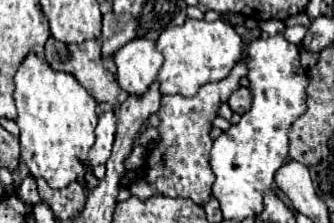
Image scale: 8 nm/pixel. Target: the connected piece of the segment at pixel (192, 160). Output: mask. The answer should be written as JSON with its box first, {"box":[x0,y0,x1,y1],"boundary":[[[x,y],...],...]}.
{"box":[130,56,248,204],"boundary":[[[242,56],[232,72],[212,84],[204,84],[196,96],[184,98],[184,96],[162,96],[162,106],[158,110],[160,116],[160,140],[154,146],[154,150],[148,154],[148,172],[138,178],[130,192],[138,198],[150,198],[156,194],[164,194],[170,198],[190,198],[196,204],[206,204],[212,196],[212,170],[210,170],[210,148],[212,148],[212,120],[220,108],[222,102],[230,98],[234,90],[240,88],[240,80],[248,74],[246,56]]]}

